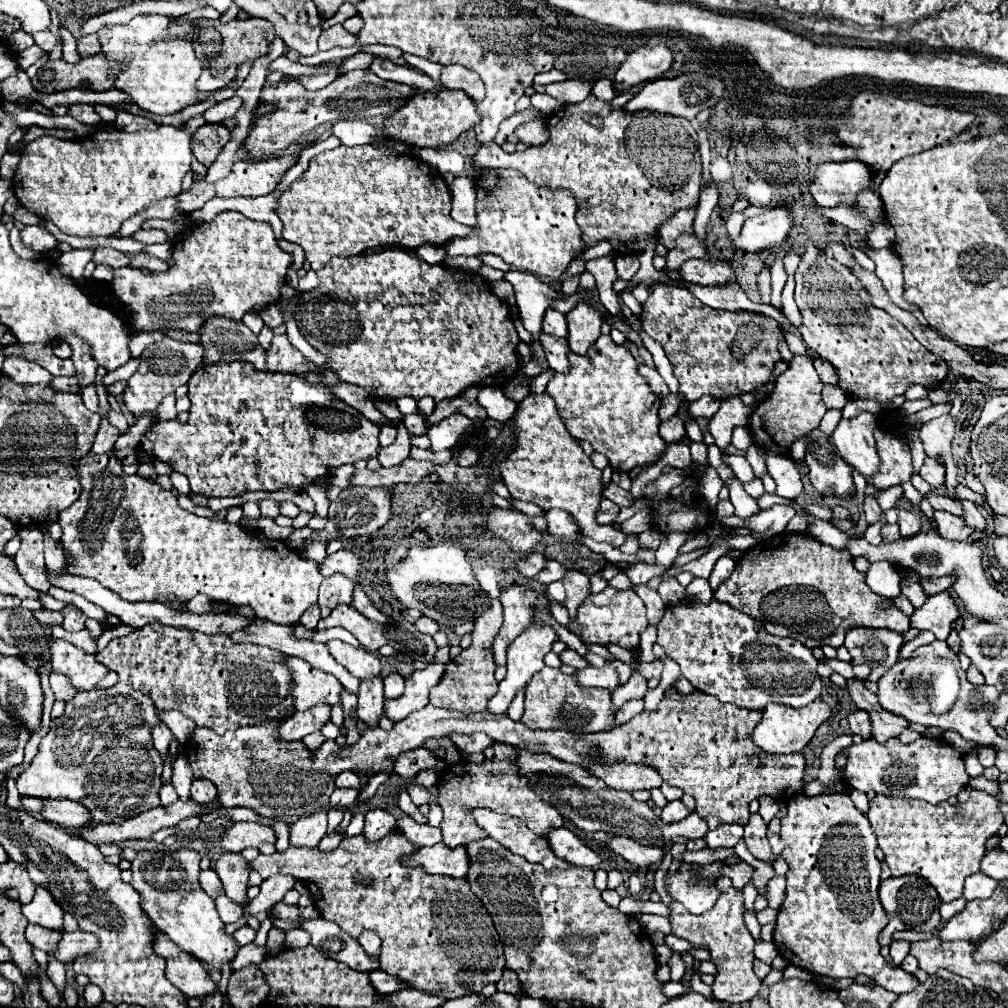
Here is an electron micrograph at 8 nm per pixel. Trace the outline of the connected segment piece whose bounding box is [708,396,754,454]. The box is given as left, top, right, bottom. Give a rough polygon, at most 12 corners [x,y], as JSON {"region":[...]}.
{"region":[[742,398],[722,400],[708,432],[728,454],[736,426],[748,426]]}

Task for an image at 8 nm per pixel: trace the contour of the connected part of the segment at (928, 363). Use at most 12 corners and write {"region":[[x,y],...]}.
{"region":[[818,252],[796,270],[800,334],[850,398],[934,388],[946,362]]}

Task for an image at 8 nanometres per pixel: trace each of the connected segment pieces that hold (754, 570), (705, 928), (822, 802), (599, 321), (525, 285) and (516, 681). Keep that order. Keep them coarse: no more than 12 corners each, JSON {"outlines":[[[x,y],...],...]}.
{"outlines":[[[808,534],[746,550],[714,600],[772,636],[838,648],[878,612],[846,550]],[[730,878],[710,912],[672,902],[676,936],[706,944],[718,968],[712,994],[748,1002],[762,986],[752,972],[754,938]],[[848,794],[782,818],[774,944],[818,976],[896,994],[878,844]],[[590,302],[566,314],[570,350],[586,354],[600,336],[602,314]],[[510,270],[524,328],[532,332],[536,358],[544,312],[560,292],[528,272]],[[532,620],[508,646],[508,674],[488,702],[504,714],[544,666],[558,634]]]}

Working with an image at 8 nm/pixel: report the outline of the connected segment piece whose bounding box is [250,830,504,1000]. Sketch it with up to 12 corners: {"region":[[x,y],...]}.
{"region":[[392,830],[250,862],[322,918],[382,938],[380,968],[442,998],[504,972],[470,882],[402,864]]}

